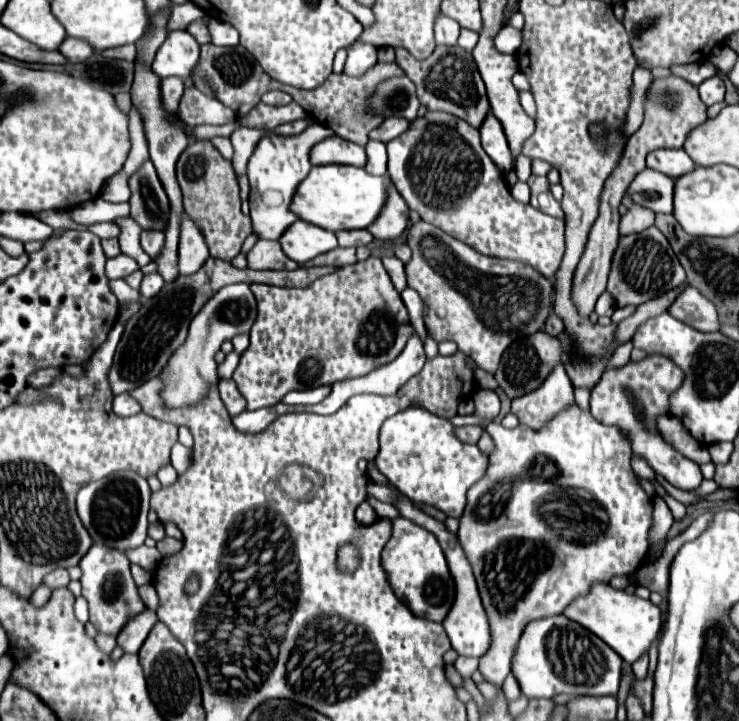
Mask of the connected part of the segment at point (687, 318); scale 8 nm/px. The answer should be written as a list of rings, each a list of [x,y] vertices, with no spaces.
[[[686,287],[684,293],[680,293],[678,299],[672,303],[668,313],[698,331],[720,331],[716,307],[696,287]]]

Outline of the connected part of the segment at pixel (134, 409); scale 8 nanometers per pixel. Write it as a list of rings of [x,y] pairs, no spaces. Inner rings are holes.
[[[122,393],[118,397],[114,397],[114,403],[112,403],[112,409],[118,417],[130,417],[130,415],[136,415],[140,413],[140,403],[136,399],[132,399],[128,393]]]

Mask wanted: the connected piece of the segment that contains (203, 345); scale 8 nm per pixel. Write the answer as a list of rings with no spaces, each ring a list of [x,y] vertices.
[[[234,283],[234,285],[222,287],[192,319],[188,339],[172,355],[170,363],[160,373],[160,377],[166,383],[162,397],[168,403],[168,407],[182,407],[182,405],[200,401],[204,393],[208,393],[208,387],[218,383],[218,379],[212,379],[214,353],[220,349],[220,345],[226,339],[232,339],[236,335],[242,335],[244,331],[250,331],[254,321],[256,321],[256,305],[254,305],[254,295],[250,291],[250,283]]]

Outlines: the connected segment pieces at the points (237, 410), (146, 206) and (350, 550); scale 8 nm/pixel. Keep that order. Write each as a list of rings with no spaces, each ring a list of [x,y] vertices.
[[[222,379],[218,383],[218,389],[220,389],[220,397],[228,409],[228,415],[230,419],[240,415],[244,411],[244,397],[240,397],[240,391],[236,389],[236,383],[232,379]]]
[[[144,161],[128,179],[132,197],[130,209],[136,223],[146,231],[164,231],[168,223],[170,203],[160,185],[152,161]]]
[[[344,545],[338,549],[338,559],[336,559],[338,567],[344,573],[352,573],[358,567],[358,551],[354,545]]]

